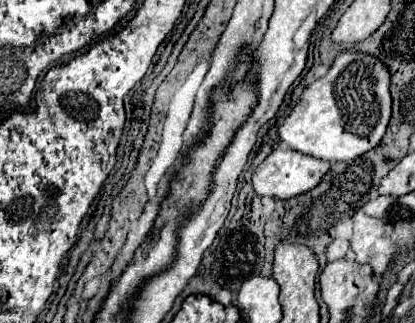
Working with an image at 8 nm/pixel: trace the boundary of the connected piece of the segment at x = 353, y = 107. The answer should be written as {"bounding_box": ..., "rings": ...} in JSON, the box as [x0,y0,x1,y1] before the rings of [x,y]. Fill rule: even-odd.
{"bounding_box":[277,52,389,160],"rings":[[[341,52],[329,72],[303,90],[291,114],[277,128],[277,136],[289,148],[319,160],[353,160],[381,142],[389,116],[389,70],[369,54]]]}

